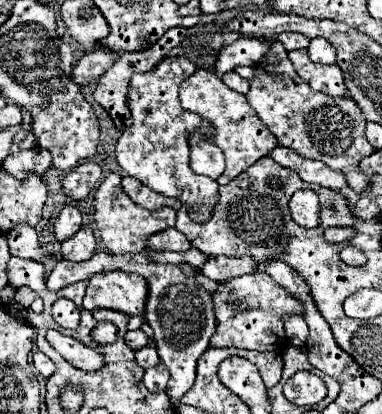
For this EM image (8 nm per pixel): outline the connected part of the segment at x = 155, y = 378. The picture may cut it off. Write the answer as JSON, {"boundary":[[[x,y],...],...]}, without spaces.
{"boundary":[[[158,363],[158,365],[150,367],[150,369],[146,369],[146,373],[142,377],[142,383],[146,383],[146,387],[150,391],[164,391],[168,379],[170,379],[168,369],[162,363]]]}

